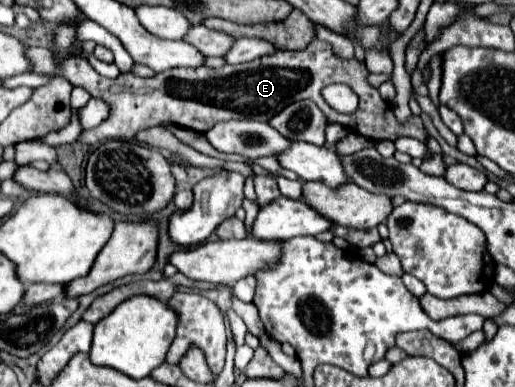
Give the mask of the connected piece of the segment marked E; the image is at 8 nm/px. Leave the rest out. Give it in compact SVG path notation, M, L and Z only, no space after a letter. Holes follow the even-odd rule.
M311 41L303 51L277 51L241 65L223 65L219 69L209 67L177 67L157 73L155 77L137 77L133 73L121 73L115 79L101 77L87 58L73 54L57 63L51 49L43 47L25 47L25 57L31 63L33 73L43 75L59 74L73 86L89 91L93 97L99 97L109 103L111 115L105 123L95 129L83 131L81 141L87 145L97 145L107 139L131 141L141 129L155 127L161 123L175 123L199 133L209 131L219 121L229 119L259 119L269 121L273 115L283 111L293 101L313 99L323 111L327 123L347 125L351 131L369 137L373 141L399 137L413 137L421 143L427 143L429 133L423 127L421 117L411 117L407 123L399 123L391 111L391 103L383 101L379 91L369 85L369 71L365 63L353 59L341 59L333 53L331 43ZM331 83L345 83L359 95L359 109L351 115L343 115L325 105L321 89Z

